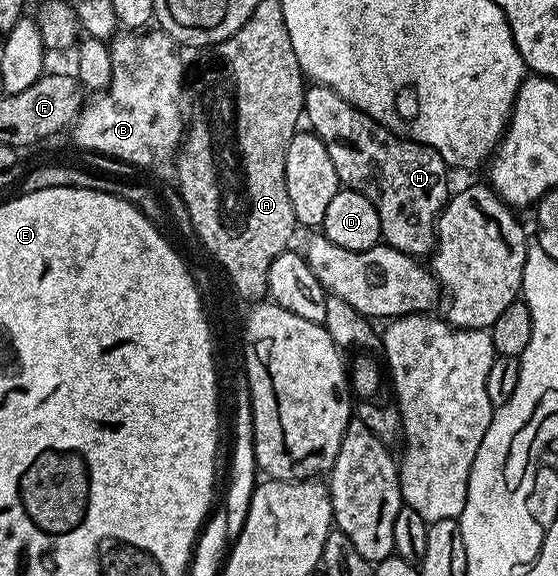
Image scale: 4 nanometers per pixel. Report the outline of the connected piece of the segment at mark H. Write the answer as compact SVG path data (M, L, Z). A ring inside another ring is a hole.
M312 83L304 91L303 116L311 123L310 131L325 142L340 185L363 193L373 202L377 218L381 218L382 239L413 257L426 257L434 249L439 214L449 199L449 166L441 154L390 132L324 84Z

